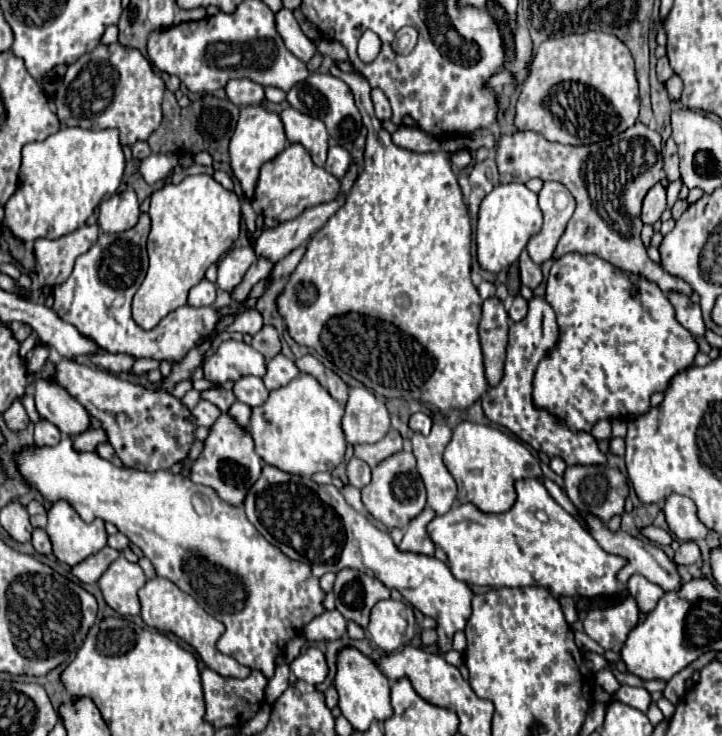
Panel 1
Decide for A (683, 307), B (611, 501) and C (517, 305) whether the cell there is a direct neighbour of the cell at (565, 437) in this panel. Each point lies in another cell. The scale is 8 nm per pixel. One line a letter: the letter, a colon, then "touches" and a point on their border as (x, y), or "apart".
A: apart
B: touches (586, 464)
C: touches (524, 317)

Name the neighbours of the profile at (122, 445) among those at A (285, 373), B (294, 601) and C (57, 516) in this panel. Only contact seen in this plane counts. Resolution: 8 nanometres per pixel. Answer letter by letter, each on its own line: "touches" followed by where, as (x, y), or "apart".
A: apart
B: touches (145, 470)
C: apart

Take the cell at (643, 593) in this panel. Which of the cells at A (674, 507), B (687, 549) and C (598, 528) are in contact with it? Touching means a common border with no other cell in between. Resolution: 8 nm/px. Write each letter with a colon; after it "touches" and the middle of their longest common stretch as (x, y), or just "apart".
A: apart
B: apart
C: touches (647, 579)

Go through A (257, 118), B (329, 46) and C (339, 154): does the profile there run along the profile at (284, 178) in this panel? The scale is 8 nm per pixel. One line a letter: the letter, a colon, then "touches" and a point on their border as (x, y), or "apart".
A: touches (261, 166)
B: apart
C: touches (330, 173)

